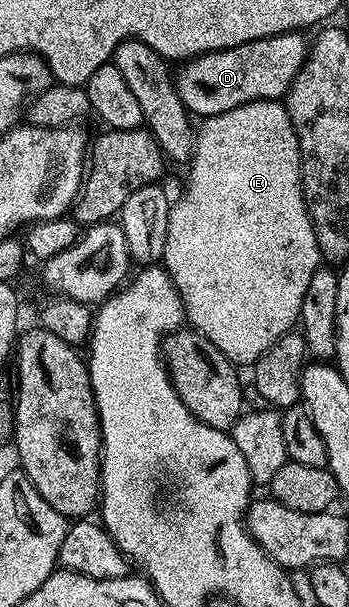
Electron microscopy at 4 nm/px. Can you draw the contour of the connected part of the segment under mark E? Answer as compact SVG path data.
M260 99L251 101L247 105L239 105L227 113L208 116L200 124L195 135L193 158L188 164L189 180L185 183L185 192L181 200L174 202L169 208L169 224L167 225L167 241L163 266L171 277L175 289L185 306L185 317L188 326L202 335L211 345L219 349L220 353L238 368L256 363L273 344L285 334L294 330L295 324L301 317L303 297L307 293L307 285L311 285L311 277L319 270L323 263L323 256L309 210L305 204L305 190L301 187L301 150L295 129L291 125L291 117L285 112L284 102L275 99Z

